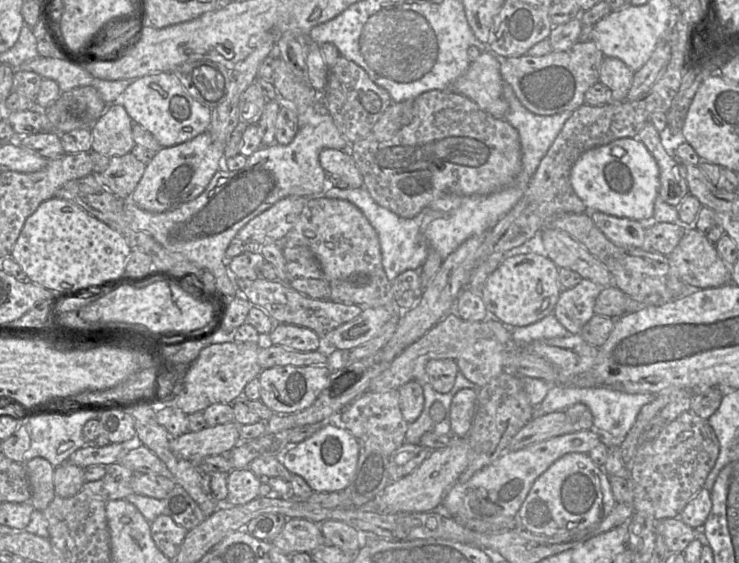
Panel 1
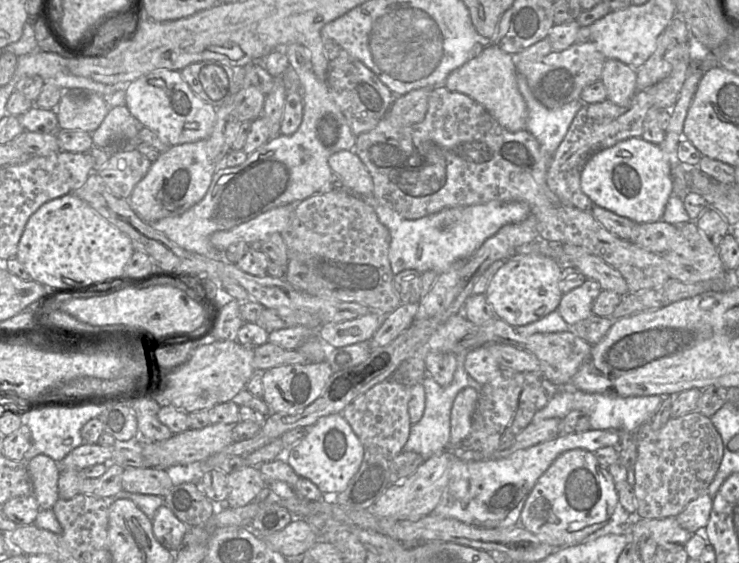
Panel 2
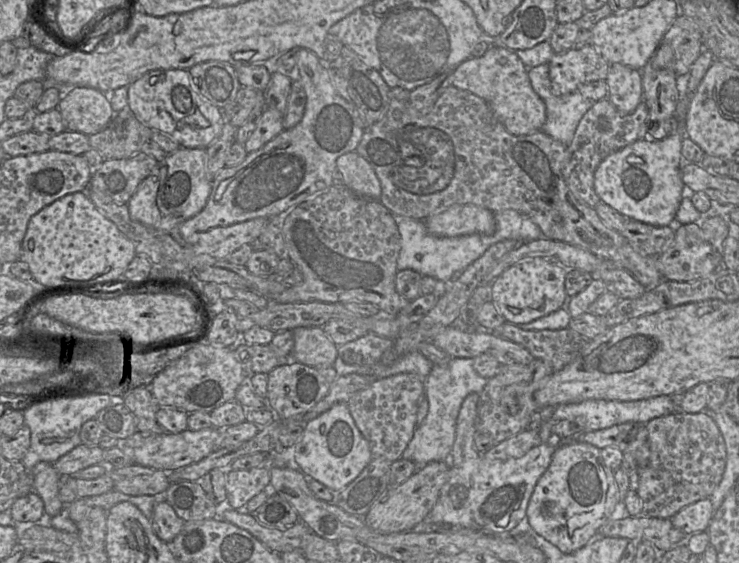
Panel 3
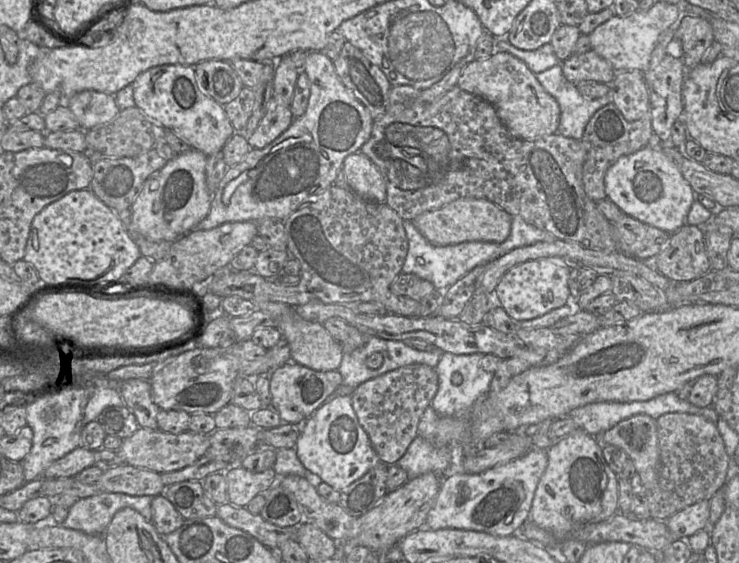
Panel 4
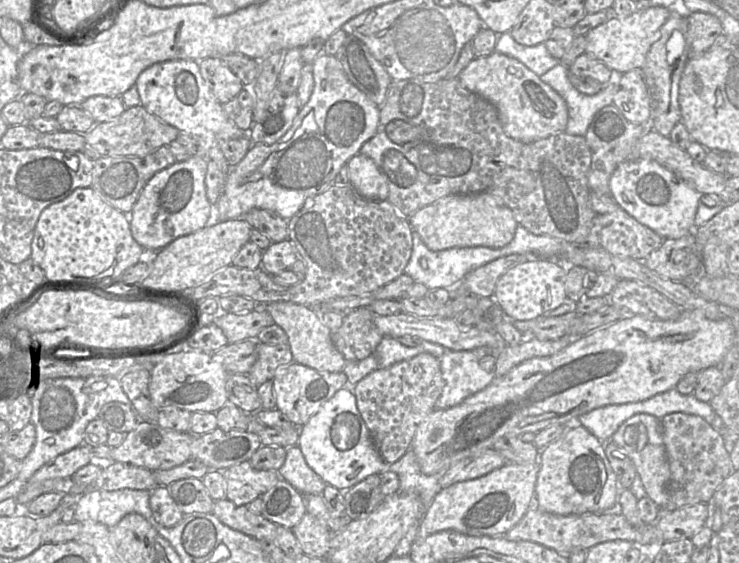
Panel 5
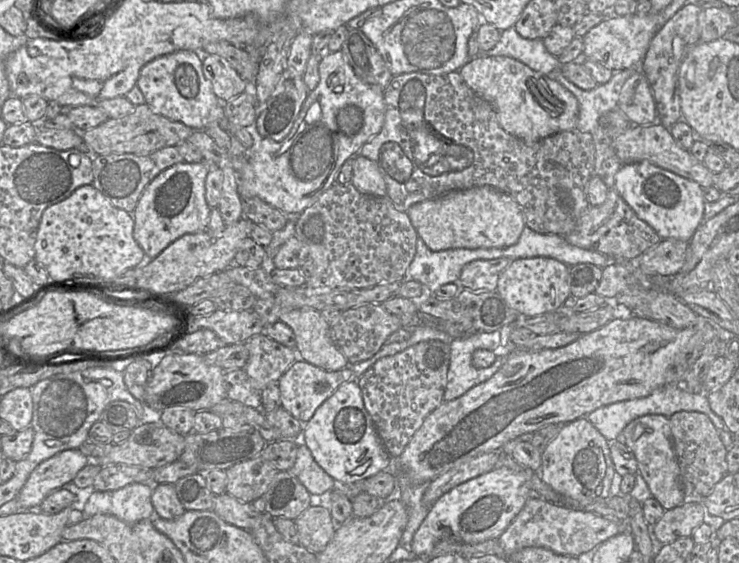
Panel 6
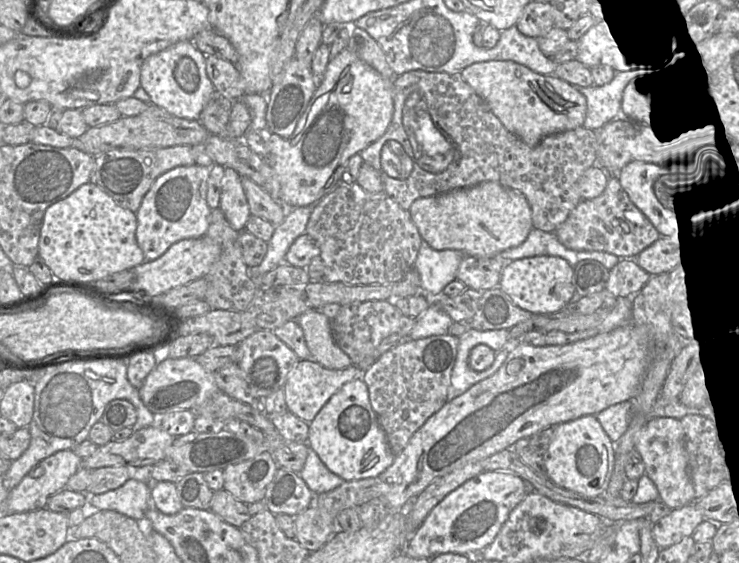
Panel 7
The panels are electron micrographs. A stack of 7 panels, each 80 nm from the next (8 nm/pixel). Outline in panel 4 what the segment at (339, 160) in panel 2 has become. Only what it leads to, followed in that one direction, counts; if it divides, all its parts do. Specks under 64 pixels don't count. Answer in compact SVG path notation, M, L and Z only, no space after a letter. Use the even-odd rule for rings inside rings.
M364 154L348 155L342 165L348 188L359 197L378 203L385 203L386 184L374 163Z

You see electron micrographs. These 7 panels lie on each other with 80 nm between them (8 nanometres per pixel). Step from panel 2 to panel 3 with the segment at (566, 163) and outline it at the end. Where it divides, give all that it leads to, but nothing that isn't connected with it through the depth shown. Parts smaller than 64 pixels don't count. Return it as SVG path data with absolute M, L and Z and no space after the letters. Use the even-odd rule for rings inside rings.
M603 99L595 102L584 114L571 143L567 145L569 162L563 169L564 180L577 200L592 208L601 202L594 190L595 170L607 156L636 141L646 139L647 118L648 109L644 101L632 113L622 114L608 99Z

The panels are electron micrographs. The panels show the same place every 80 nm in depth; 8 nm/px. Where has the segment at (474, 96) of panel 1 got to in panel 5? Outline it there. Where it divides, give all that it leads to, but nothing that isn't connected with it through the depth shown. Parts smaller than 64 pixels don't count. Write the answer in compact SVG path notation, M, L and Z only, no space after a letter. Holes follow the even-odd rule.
M493 52L474 58L458 78L464 88L494 105L504 133L516 141L531 143L566 129L568 110L563 98L513 57Z

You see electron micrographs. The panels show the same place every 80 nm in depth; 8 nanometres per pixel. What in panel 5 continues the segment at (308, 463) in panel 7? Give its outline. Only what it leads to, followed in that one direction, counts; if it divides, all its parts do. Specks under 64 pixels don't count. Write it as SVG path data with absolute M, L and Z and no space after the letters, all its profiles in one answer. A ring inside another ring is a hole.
M298 445L287 448L285 462L277 472L302 494L321 495L327 485L309 467Z

